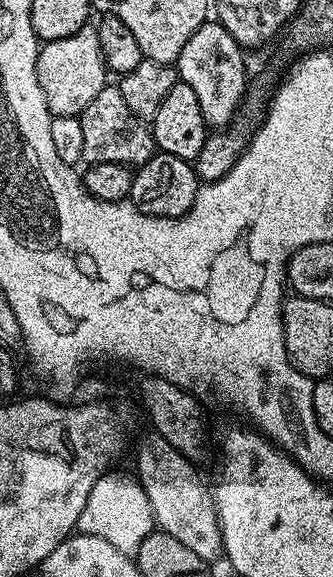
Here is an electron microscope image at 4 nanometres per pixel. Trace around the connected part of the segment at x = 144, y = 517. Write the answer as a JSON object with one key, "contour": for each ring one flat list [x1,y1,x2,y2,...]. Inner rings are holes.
{"contour":[[108,473,100,477,97,485,93,485,93,493,89,493,89,501,85,501,85,509,81,509,78,530,84,535,102,537,104,541,109,541,109,545,121,549,121,553,134,556,141,541,145,541,147,534,156,530,156,526,145,489,138,478,128,475]]}

